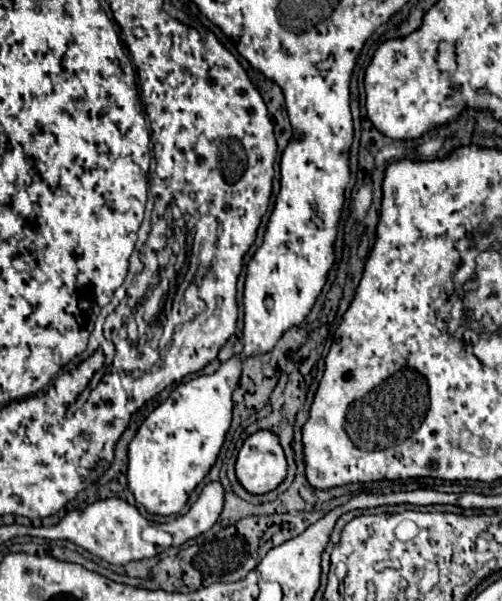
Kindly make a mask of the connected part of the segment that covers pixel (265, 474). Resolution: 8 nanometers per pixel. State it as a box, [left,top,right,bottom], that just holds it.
[236,430,286,494]

